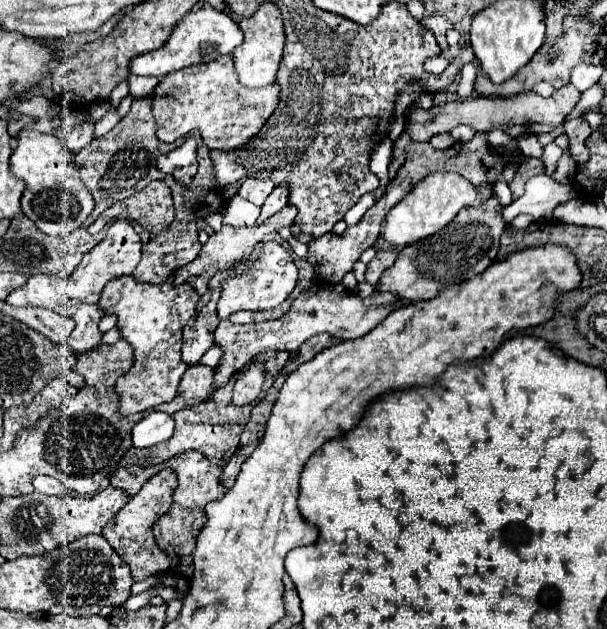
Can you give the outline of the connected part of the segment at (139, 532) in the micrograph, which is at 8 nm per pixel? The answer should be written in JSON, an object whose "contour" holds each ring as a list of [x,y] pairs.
{"contour":[[[161,470],[119,510],[119,514],[103,530],[103,536],[107,538],[107,542],[113,546],[113,550],[131,568],[131,576],[135,582],[143,580],[151,574],[165,572],[171,566],[171,558],[167,554],[163,554],[159,550],[159,546],[155,544],[151,526],[171,508],[171,494],[173,494],[175,486],[177,486],[175,472],[173,470]]]}

